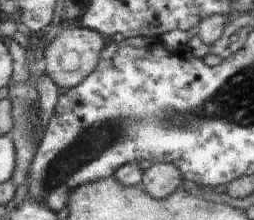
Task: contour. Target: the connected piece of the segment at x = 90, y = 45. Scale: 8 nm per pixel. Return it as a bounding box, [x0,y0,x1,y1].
[44,28,106,89]

